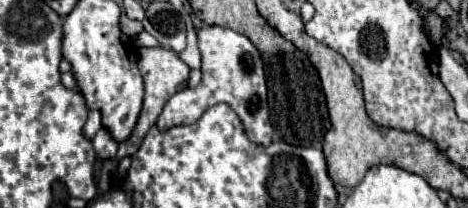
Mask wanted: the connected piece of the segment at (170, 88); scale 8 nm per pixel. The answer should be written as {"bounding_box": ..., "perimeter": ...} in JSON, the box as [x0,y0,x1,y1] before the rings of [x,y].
{"bounding_box":[117,50,191,160],"perimeter":[[[167,50],[167,70],[141,70],[141,76],[145,82],[143,108],[131,136],[119,142],[117,160],[121,160],[123,156],[133,156],[137,152],[137,148],[141,146],[141,140],[145,138],[147,130],[157,122],[167,100],[181,88],[187,88],[189,72],[191,68],[171,50]]]}

